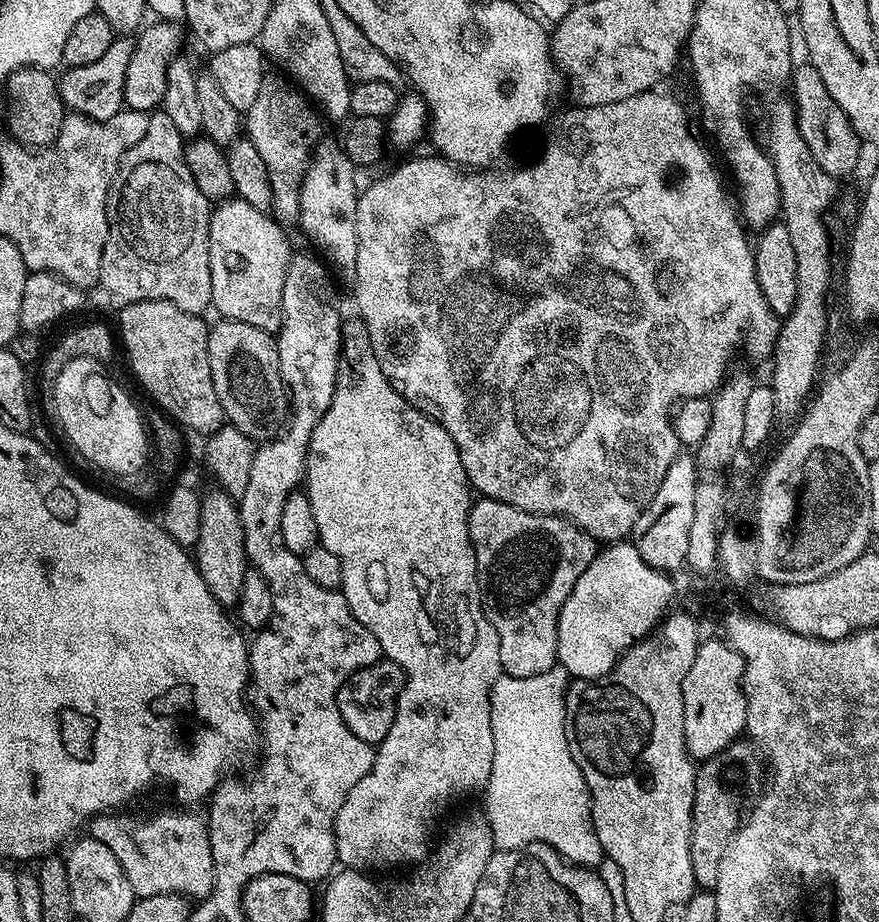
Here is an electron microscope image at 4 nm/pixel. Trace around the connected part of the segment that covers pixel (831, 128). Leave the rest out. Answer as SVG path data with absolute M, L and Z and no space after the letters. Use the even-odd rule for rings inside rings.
M811 62L803 63L797 63L793 67L790 77L790 89L792 88L790 100L796 110L798 130L806 146L810 146L810 154L814 154L814 162L818 162L821 170L833 178L848 176L855 170L856 163L860 160L862 142L854 126L850 126L850 118L846 118L842 106L838 106L838 102L830 98L830 90L826 90L826 82L822 82L822 74L814 70Z

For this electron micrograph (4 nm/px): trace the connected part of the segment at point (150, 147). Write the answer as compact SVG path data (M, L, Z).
M162 110L148 117L146 134L134 142L118 162L108 190L108 237L102 250L102 266L98 288L108 295L116 310L143 300L165 300L182 310L204 314L212 303L210 286L210 254L208 235L212 208L210 201L198 190L184 161L186 138Z

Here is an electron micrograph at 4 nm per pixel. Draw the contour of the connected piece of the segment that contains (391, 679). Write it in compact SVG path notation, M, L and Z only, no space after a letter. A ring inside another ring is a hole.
M382 658L370 666L356 669L344 679L336 695L338 714L342 714L342 722L350 726L350 734L362 738L362 742L379 746L382 738L390 734L390 726L394 726L394 714L403 689L404 671L392 660Z

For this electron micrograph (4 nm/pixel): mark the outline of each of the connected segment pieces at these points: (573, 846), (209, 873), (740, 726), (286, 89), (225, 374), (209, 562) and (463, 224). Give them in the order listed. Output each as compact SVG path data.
M556 663L546 674L534 674L534 678L514 678L501 674L492 687L490 698L490 722L494 730L494 762L490 770L488 787L488 825L492 831L492 843L497 849L525 848L528 844L549 844L556 853L578 864L581 868L595 869L599 860L605 859L598 834L592 821L592 797L584 781L578 762L570 754L566 742L566 710L564 696L568 693L568 671Z
M183 807L168 808L165 812L156 812L153 816L120 816L124 814L101 814L93 816L86 825L87 835L93 840L102 842L118 858L118 866L126 870L130 886L137 897L154 894L178 894L187 896L189 901L205 900L214 886L214 858L210 854L210 838L205 817L196 810L185 810Z
M705 639L701 643L682 682L682 730L686 750L696 762L709 760L714 754L726 750L726 746L741 739L746 732L744 659L731 644L720 640Z
M265 75L258 98L254 98L254 106L250 106L246 114L246 139L258 150L262 162L266 162L275 215L281 221L295 221L300 215L300 184L308 172L313 151L322 139L321 117L299 87L293 86L283 75L275 75Z
M217 319L217 324L211 325L208 333L208 353L210 354L210 374L214 378L214 390L218 394L218 402L224 411L224 418L227 423L234 425L238 430L242 430L242 434L246 434L253 442L267 442L280 435L285 424L288 423L290 415L290 401L288 399L288 389L284 386L284 379L280 373L280 363L278 362L278 350L276 349L276 341L273 333L263 332L258 326L246 326L246 322L238 322L237 320Z
M223 490L215 491L205 491L200 501L202 530L198 534L194 559L196 569L202 574L202 582L206 582L210 594L214 594L221 606L232 606L238 594L242 594L242 578L246 578L250 565L237 501Z
M649 90L638 94L634 98L622 98L622 102L610 102L602 106L572 106L569 112L564 112L556 121L551 121L552 129L544 140L544 149L540 157L533 164L525 168L516 168L513 172L496 172L497 170L465 170L445 160L443 156L435 154L430 157L413 155L405 164L397 166L393 172L385 174L381 180L376 180L368 189L361 191L358 196L358 214L356 215L356 229L358 230L358 270L356 271L356 308L360 311L359 319L368 330L371 355L375 356L382 374L394 386L398 394L406 402L410 402L422 414L437 422L454 438L454 446L458 446L458 454L462 458L462 466L468 475L469 485L481 497L506 502L510 506L518 506L518 510L537 512L547 516L565 516L567 520L576 524L583 532L589 532L592 539L597 542L620 542L631 537L632 527L638 522L644 507L652 501L652 495L662 486L662 478L666 478L666 470L674 458L681 455L682 445L676 437L672 425L674 402L681 400L699 400L708 398L724 382L729 371L728 363L732 355L748 343L752 356L756 360L771 357L776 348L776 339L780 333L781 321L770 310L766 298L762 298L762 290L758 286L758 274L754 266L756 253L750 243L749 233L745 225L738 219L737 211L728 202L724 194L724 186L712 166L707 152L696 141L692 128L688 125L688 116L684 108L672 96L667 96L661 90Z

